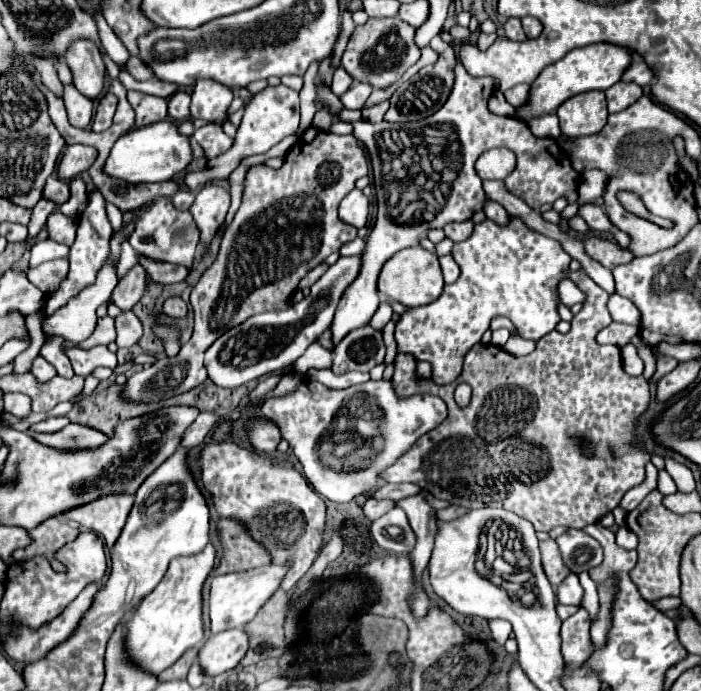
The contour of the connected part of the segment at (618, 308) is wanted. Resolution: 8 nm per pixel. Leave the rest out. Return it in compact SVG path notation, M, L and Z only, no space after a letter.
M612 294L608 302L608 310L614 318L614 322L630 324L630 326L640 326L640 312L634 308L634 304L628 298L622 298L620 294Z

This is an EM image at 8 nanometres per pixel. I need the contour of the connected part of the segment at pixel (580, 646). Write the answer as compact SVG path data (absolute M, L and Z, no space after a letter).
M578 610L574 616L562 622L562 656L576 668L590 656L590 616L586 610Z

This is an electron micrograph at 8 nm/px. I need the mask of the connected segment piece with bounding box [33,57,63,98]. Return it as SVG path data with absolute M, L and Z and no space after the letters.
M39 57L33 60L33 65L36 67L36 71L40 75L42 83L49 88L49 90L54 92L54 94L62 98L63 85L58 78L53 62Z

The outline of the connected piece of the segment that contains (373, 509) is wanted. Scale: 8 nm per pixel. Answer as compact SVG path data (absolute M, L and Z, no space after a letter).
M370 498L366 504L364 504L364 514L366 518L374 520L374 518L380 518L384 516L388 510L396 508L396 502L394 500L378 500L378 498Z

